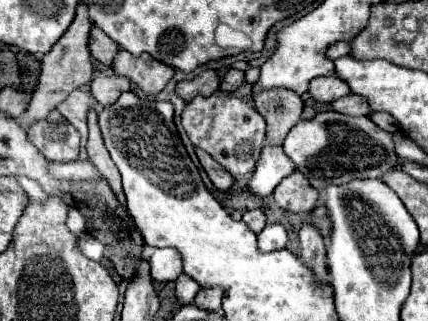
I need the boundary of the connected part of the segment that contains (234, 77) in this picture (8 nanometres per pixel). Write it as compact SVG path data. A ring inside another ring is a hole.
M229 69L223 83L221 83L221 91L235 91L245 79L245 73L239 69Z

